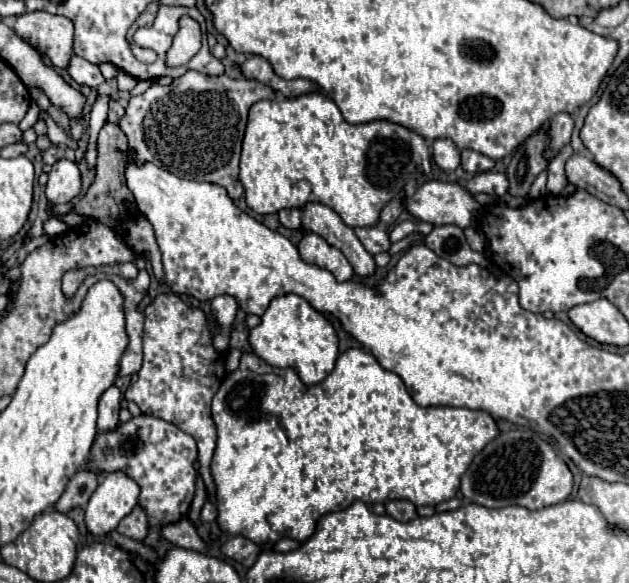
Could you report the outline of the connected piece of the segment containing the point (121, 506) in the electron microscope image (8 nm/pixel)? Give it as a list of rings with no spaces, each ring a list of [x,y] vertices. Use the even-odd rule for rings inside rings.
[[[109,472],[99,482],[85,510],[85,524],[91,534],[107,534],[131,514],[139,502],[139,484],[125,472]]]

